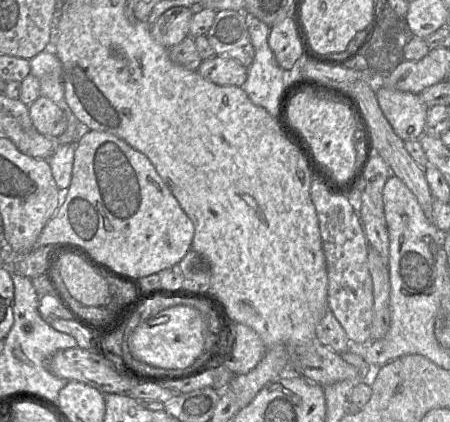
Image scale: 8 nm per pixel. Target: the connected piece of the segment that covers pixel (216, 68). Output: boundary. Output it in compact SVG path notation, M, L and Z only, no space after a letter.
M218 56L203 60L196 70L202 77L220 86L239 86L245 83L248 68L229 56Z

